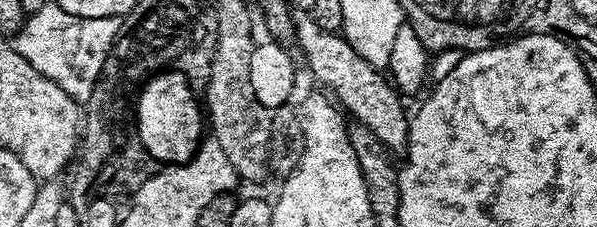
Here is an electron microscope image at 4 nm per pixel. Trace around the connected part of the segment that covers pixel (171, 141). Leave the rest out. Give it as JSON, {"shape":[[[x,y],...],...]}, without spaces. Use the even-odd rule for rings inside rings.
{"shape":[[[163,76],[149,86],[141,102],[141,132],[149,151],[165,158],[165,166],[189,162],[204,135],[203,128],[205,132],[205,116],[200,101],[191,100],[179,76]]]}

